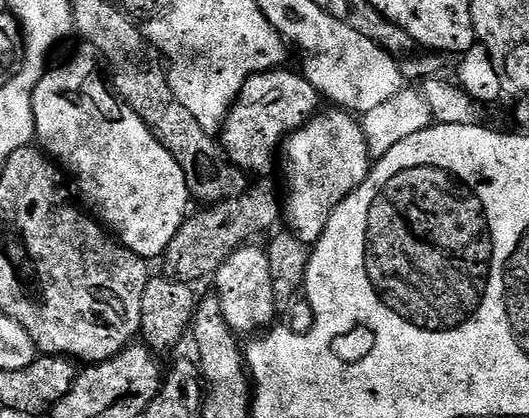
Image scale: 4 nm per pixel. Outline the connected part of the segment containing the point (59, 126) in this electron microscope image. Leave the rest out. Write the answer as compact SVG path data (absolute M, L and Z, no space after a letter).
M92 55L89 56L73 56L58 68L50 67L35 86L33 118L36 143L64 171L66 168L73 175L82 198L93 207L92 215L97 217L125 248L144 260L158 259L165 253L190 211L188 208L189 204L191 205L191 197L185 175L179 162L175 162L173 155L153 137L147 125L117 99L110 85L103 79L98 61Z

